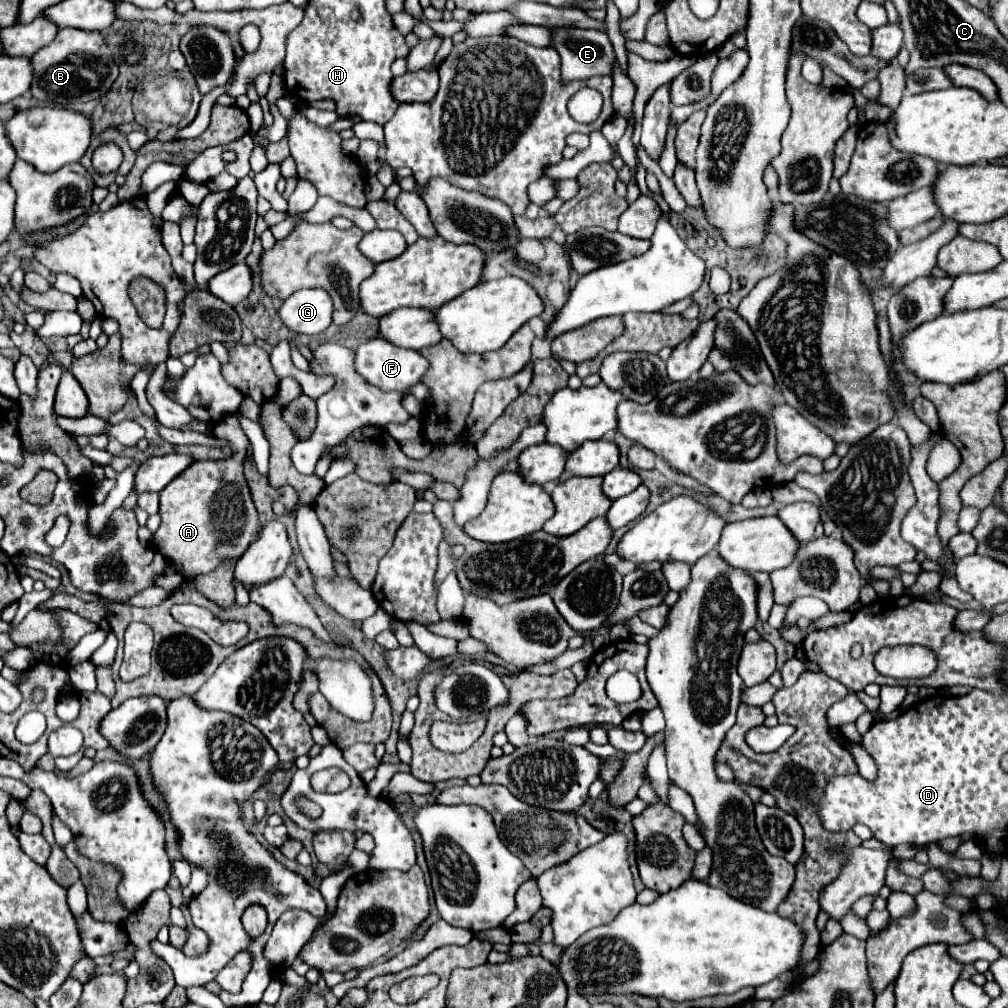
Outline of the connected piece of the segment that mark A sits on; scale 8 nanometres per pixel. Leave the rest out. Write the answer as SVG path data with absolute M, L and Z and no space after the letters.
M236 417L216 423L212 432L229 442L232 457L224 461L194 461L160 493L162 523L154 533L154 545L160 553L166 553L172 563L184 567L184 577L210 573L224 559L238 559L260 531L258 513L244 477L248 437Z

